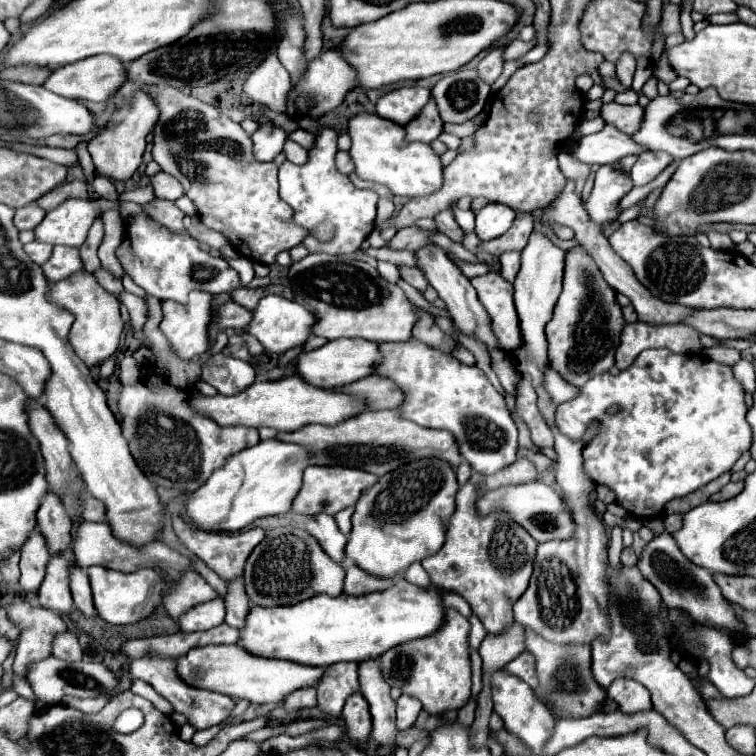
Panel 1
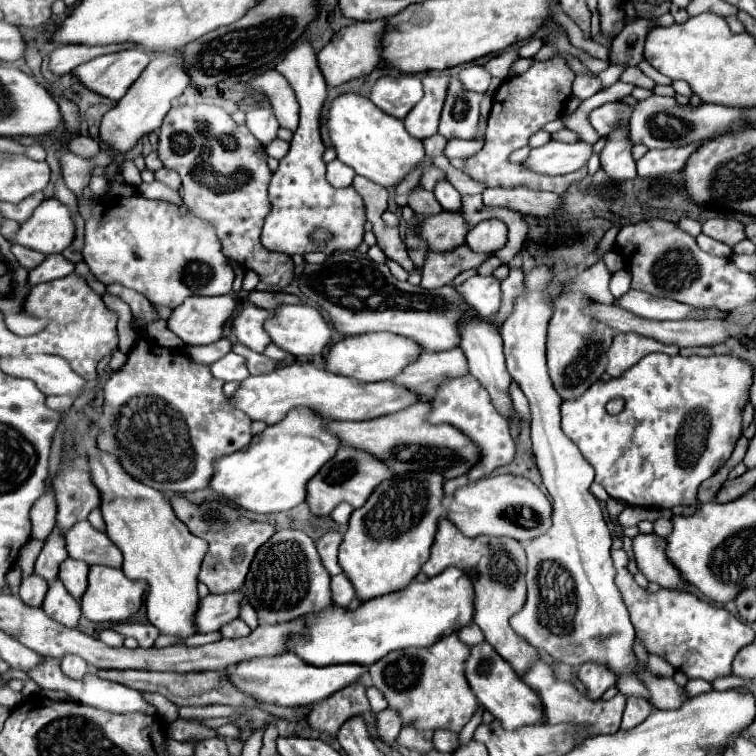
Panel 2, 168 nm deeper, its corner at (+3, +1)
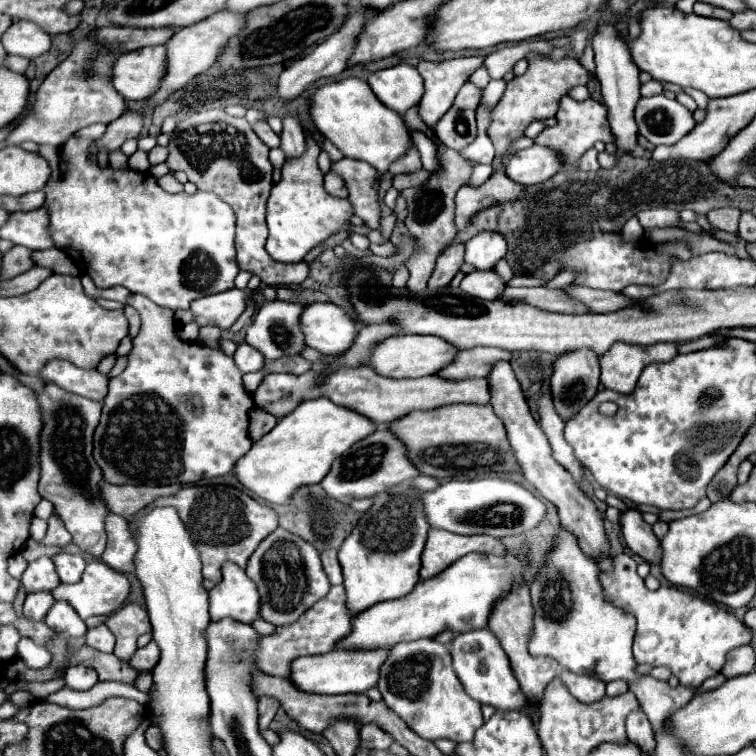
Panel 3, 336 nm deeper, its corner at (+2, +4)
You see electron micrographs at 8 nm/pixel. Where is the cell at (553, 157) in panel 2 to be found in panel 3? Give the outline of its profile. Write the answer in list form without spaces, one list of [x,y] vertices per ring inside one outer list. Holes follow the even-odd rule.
[[[534,144],[526,150],[518,150],[510,158],[510,162],[506,166],[506,174],[514,182],[520,182],[524,186],[540,184],[544,180],[550,180],[562,168],[560,158],[562,156],[556,154],[556,150],[552,150],[548,146]]]

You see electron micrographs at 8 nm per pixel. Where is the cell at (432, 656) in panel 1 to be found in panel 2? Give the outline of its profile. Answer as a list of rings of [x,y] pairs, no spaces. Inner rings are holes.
[[[457,633],[439,639],[431,647],[411,647],[391,651],[379,663],[369,665],[369,675],[373,685],[385,695],[387,707],[397,711],[403,719],[403,727],[413,725],[419,731],[447,729],[461,733],[461,729],[471,721],[479,709],[477,697],[467,685],[463,661],[469,655],[469,647],[463,645]]]

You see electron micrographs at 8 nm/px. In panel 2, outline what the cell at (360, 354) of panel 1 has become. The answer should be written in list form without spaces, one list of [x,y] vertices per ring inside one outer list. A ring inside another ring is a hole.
[[[365,333],[365,335],[345,337],[343,341],[335,343],[329,351],[327,369],[337,375],[345,375],[345,377],[353,377],[353,379],[363,377],[361,381],[391,381],[407,365],[415,363],[415,359],[419,359],[421,353],[423,353],[423,349],[417,343],[413,343],[413,339],[407,339],[403,335]]]

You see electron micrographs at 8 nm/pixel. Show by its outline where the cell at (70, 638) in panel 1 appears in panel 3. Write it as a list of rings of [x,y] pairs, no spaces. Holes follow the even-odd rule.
[[[78,664],[78,666],[68,666],[68,670],[64,672],[64,680],[66,686],[74,690],[90,690],[98,682],[98,676],[96,670]]]

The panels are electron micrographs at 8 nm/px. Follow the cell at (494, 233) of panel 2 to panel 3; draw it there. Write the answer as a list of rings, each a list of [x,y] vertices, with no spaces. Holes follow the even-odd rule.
[[[480,232],[466,242],[466,262],[478,270],[492,270],[494,264],[506,254],[506,240],[498,232]]]

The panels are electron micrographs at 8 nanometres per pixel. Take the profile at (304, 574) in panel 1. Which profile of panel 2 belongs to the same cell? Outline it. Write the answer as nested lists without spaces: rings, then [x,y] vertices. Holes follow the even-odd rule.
[[[279,529],[259,547],[245,579],[245,595],[263,623],[293,621],[309,613],[319,613],[331,605],[329,573],[321,565],[311,537],[297,529]]]

